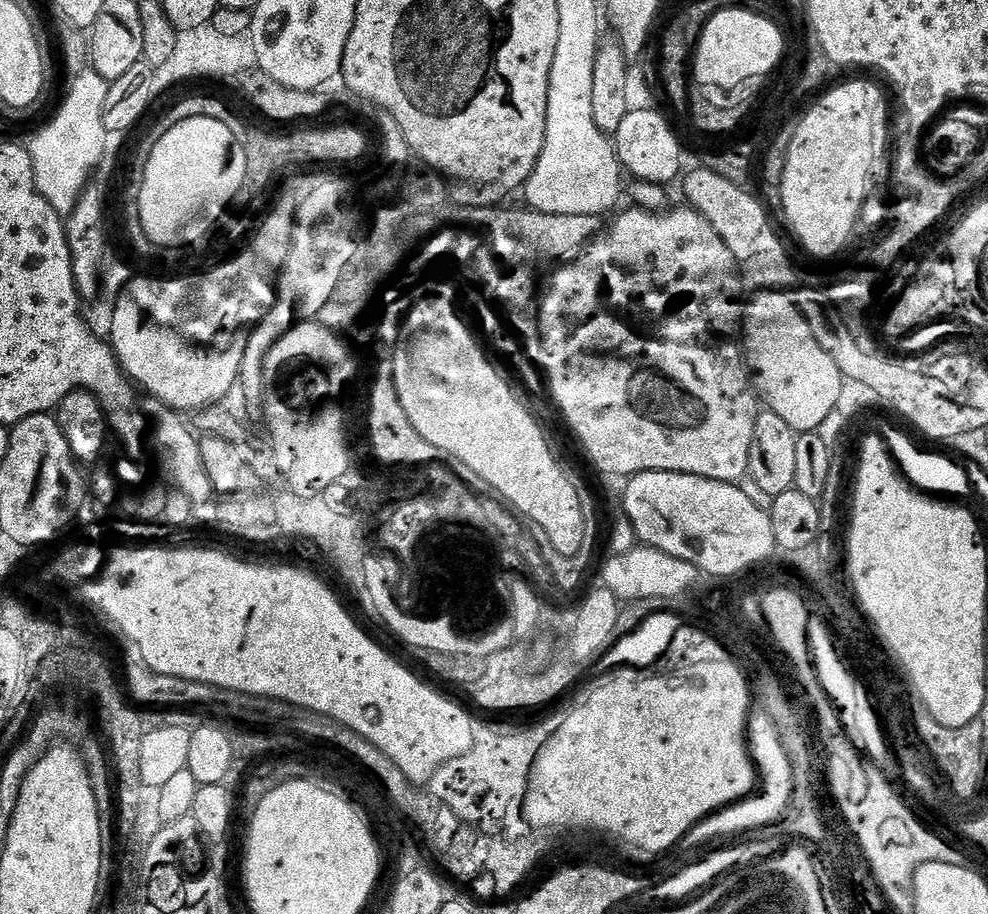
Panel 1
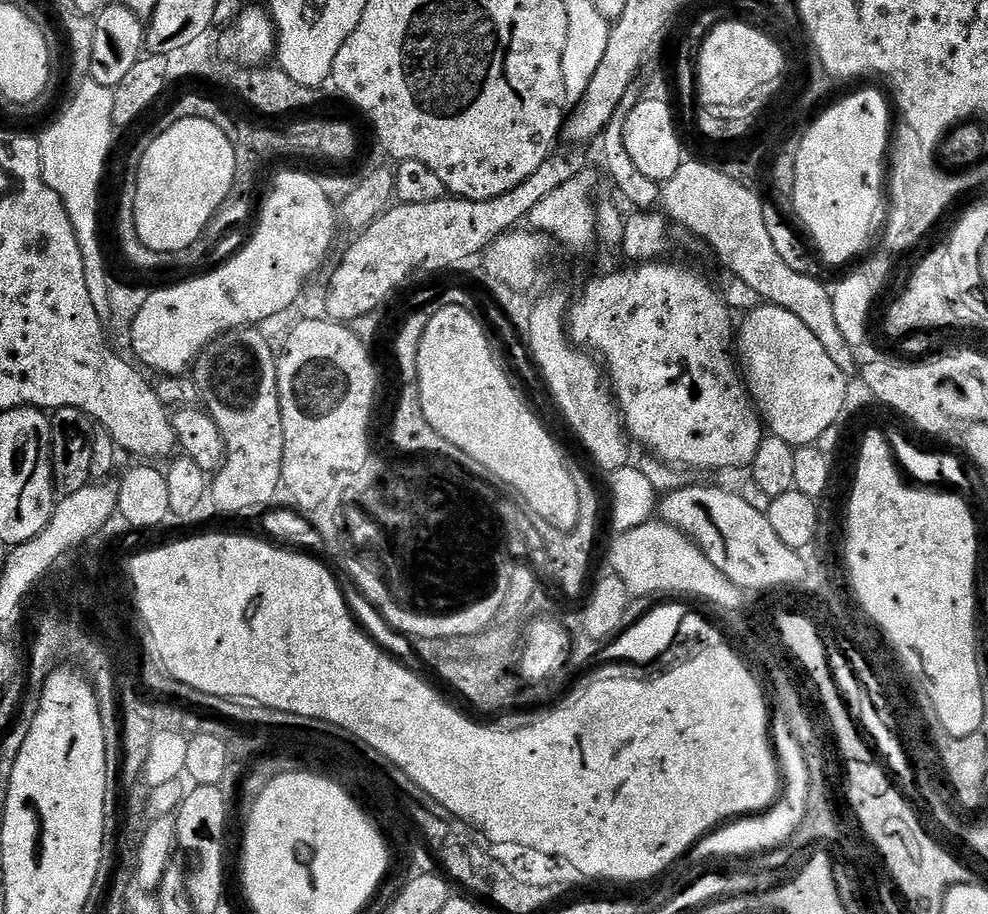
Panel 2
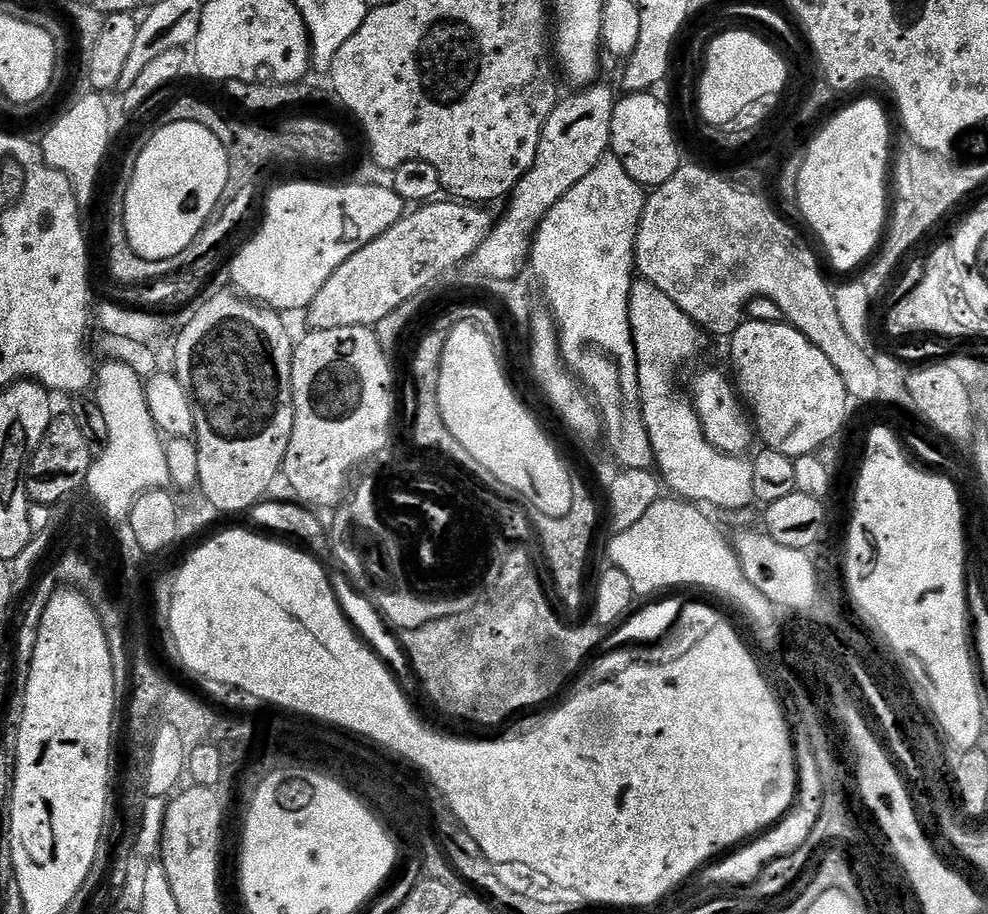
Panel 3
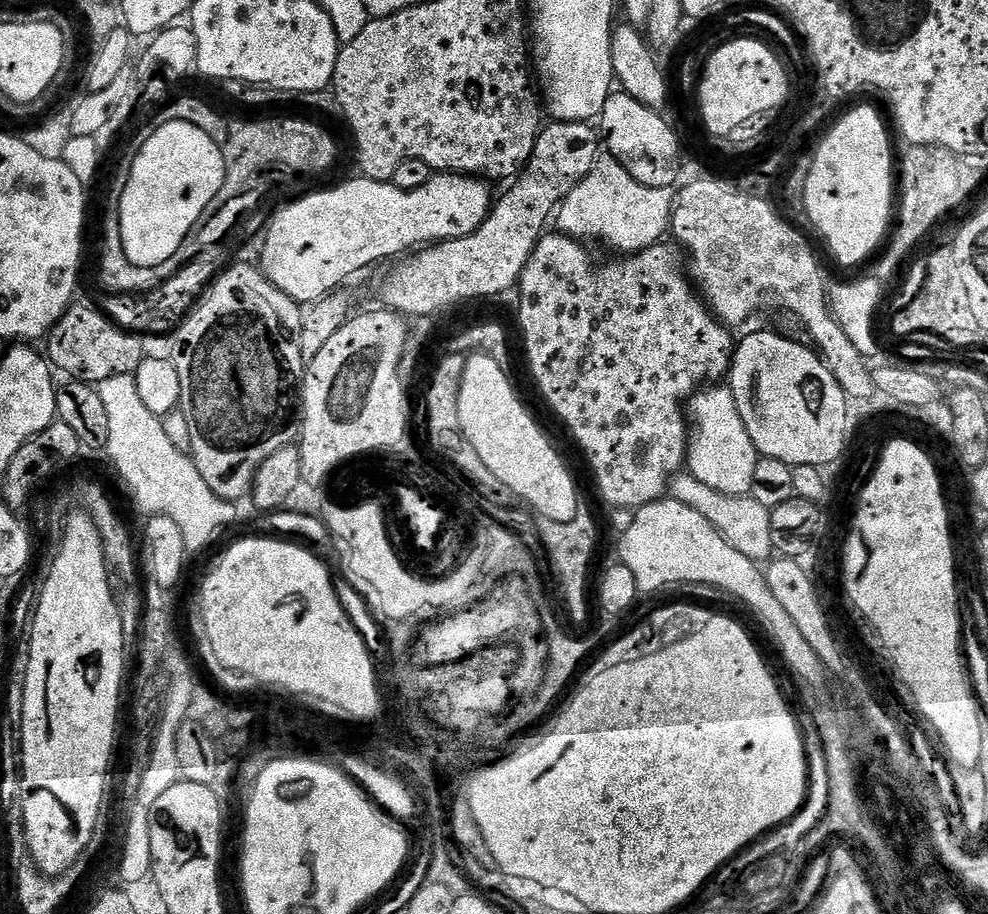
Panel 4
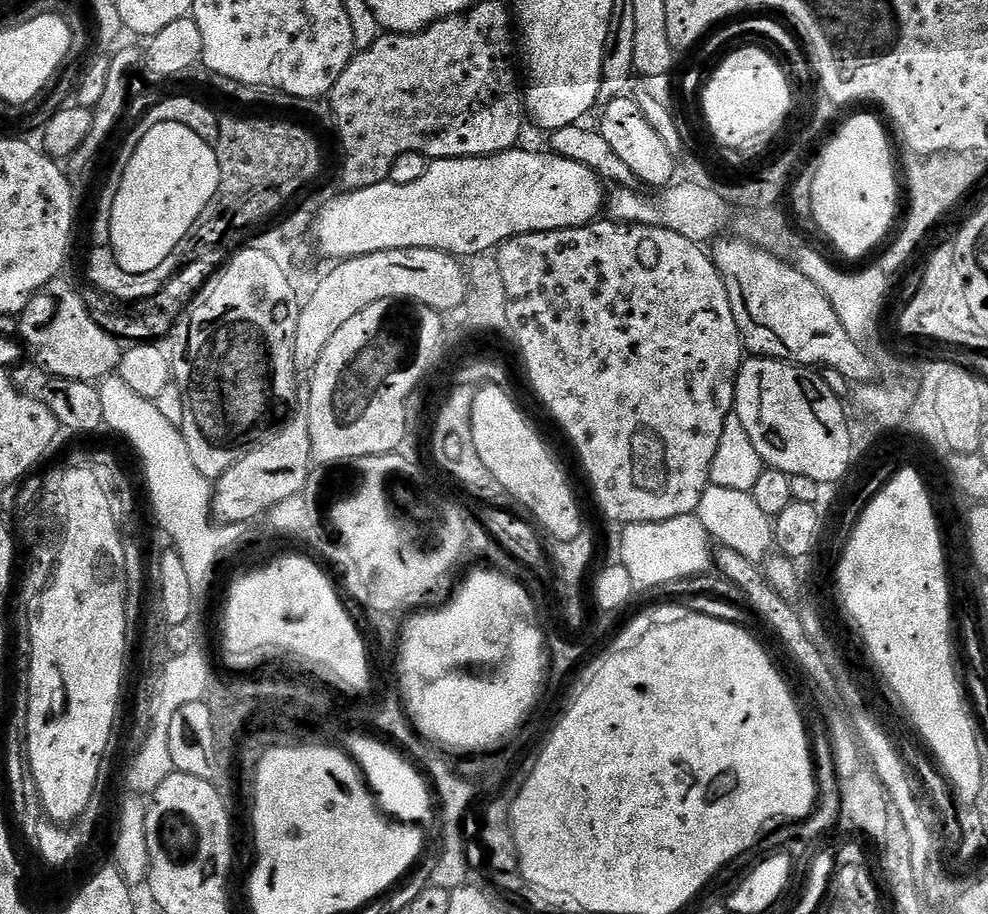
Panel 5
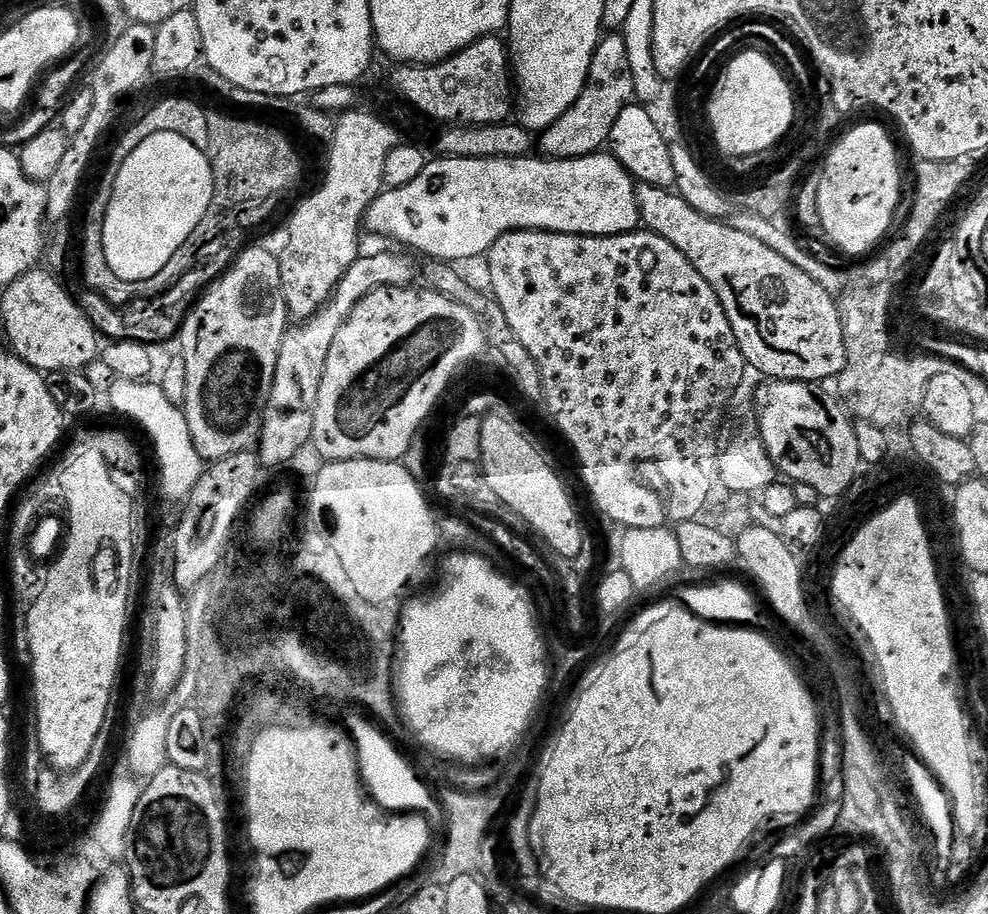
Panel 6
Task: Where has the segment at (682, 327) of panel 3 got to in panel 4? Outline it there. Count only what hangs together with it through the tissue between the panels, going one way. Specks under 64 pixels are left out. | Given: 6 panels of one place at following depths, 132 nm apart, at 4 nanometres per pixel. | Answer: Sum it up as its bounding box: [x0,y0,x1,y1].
[686,386,757,496]

